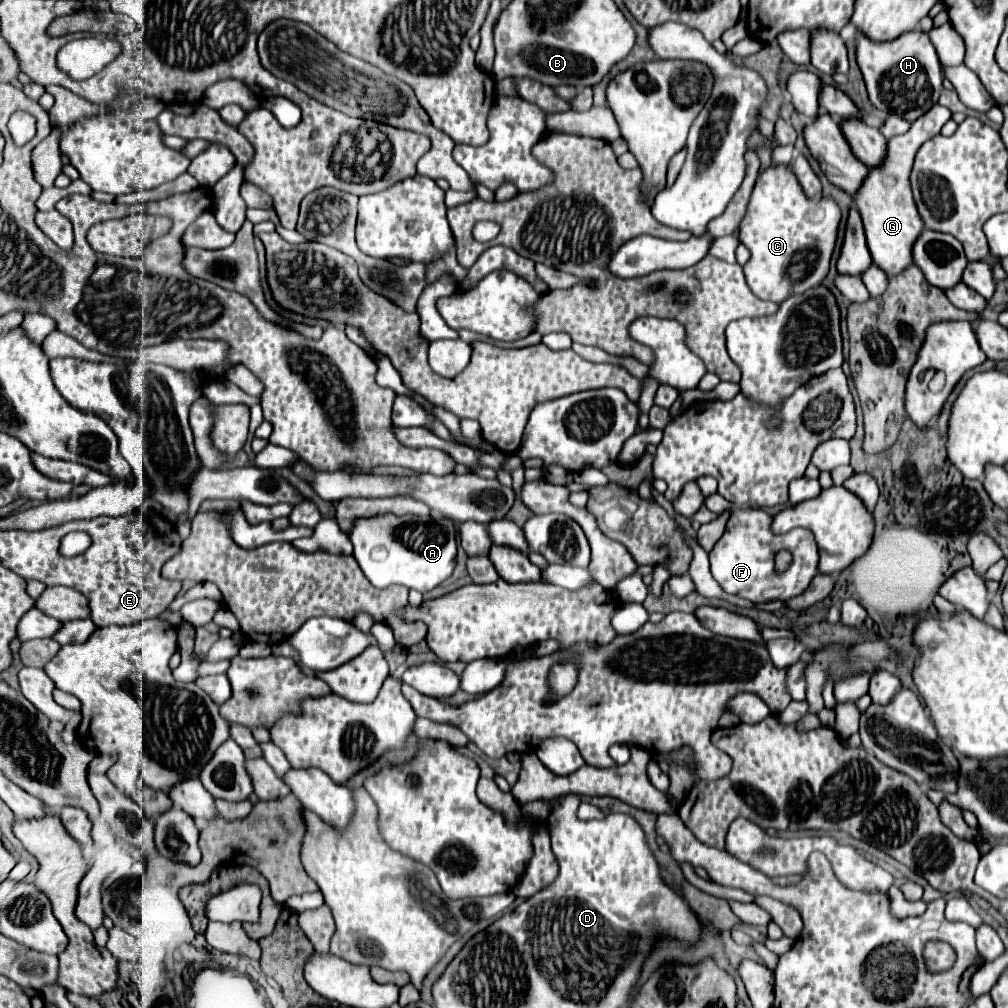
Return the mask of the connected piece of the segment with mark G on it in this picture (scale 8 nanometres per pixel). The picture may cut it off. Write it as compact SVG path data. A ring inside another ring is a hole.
M935 104L929 112L925 112L921 118L917 118L911 124L911 130L895 136L889 140L889 148L893 154L893 160L889 160L889 166L885 168L871 168L869 180L861 186L861 192L855 196L857 208L863 218L865 226L865 236L867 236L867 246L873 256L873 262L887 274L887 276L899 276L905 272L909 266L913 266L913 244L925 230L925 224L921 222L917 204L913 200L911 192L911 168L917 150L921 148L923 142L939 134L941 126L951 118L951 110Z

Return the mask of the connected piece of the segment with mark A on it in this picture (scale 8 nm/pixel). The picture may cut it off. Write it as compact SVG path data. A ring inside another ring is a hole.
M391 512L375 514L371 518L353 520L349 540L353 542L355 560L375 588L401 584L411 590L429 592L445 582L455 570L457 524L449 518L395 516Z

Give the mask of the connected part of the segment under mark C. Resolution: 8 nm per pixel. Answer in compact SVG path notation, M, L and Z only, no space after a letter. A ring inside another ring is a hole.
M791 164L769 166L757 178L747 208L747 216L741 222L741 230L739 230L741 244L745 244L751 252L751 258L743 266L743 272L753 294L759 296L761 300L773 300L779 304L781 300L785 300L785 296L793 296L797 292L805 292L821 284L829 272L829 262L839 234L839 222L841 222L841 208L835 202L835 198L821 198L821 200L809 198L801 188Z

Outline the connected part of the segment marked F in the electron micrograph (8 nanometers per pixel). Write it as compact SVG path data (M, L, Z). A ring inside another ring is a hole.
M735 506L727 520L725 534L717 540L709 552L711 574L727 594L735 594L749 602L771 602L771 600L789 600L801 594L813 576L817 574L817 544L811 532L795 528L785 536L773 536L771 532L773 518L759 508L741 508ZM785 548L793 554L793 562L787 570L779 572L775 568L775 554Z

